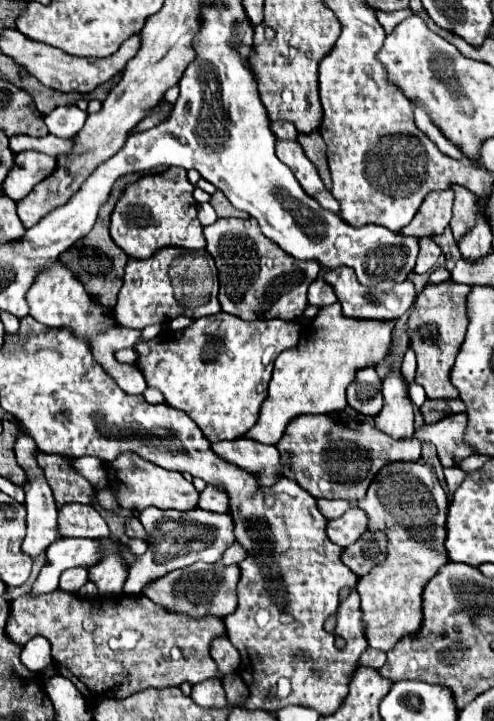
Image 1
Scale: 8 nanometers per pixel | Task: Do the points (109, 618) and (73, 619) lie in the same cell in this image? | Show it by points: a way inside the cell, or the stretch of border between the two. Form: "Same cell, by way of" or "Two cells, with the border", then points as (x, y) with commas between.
Same cell, by way of (76, 616)

